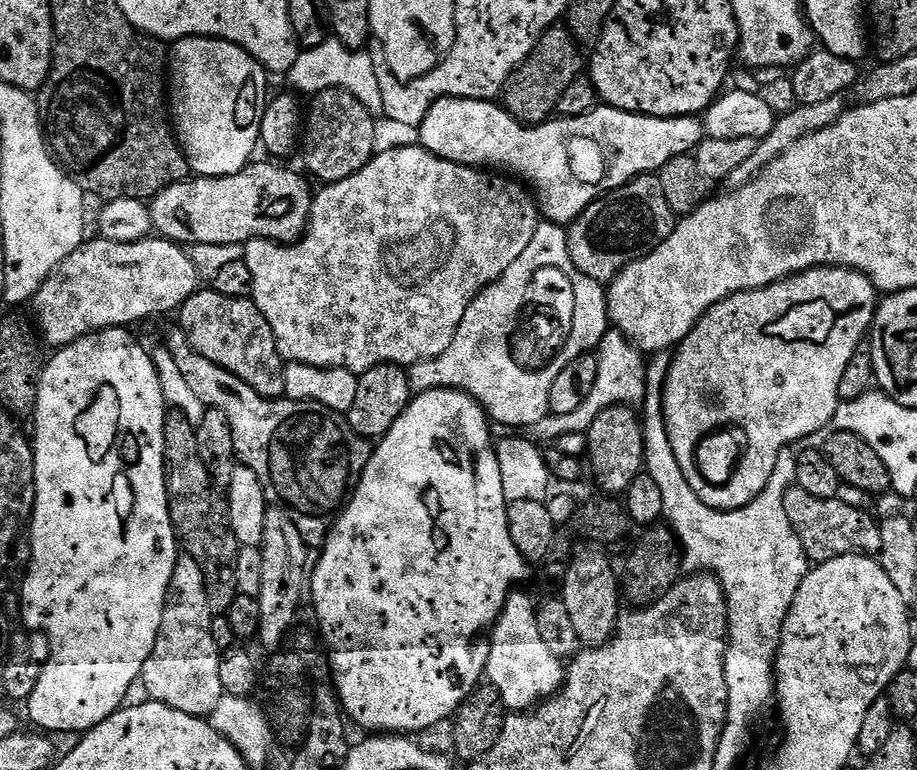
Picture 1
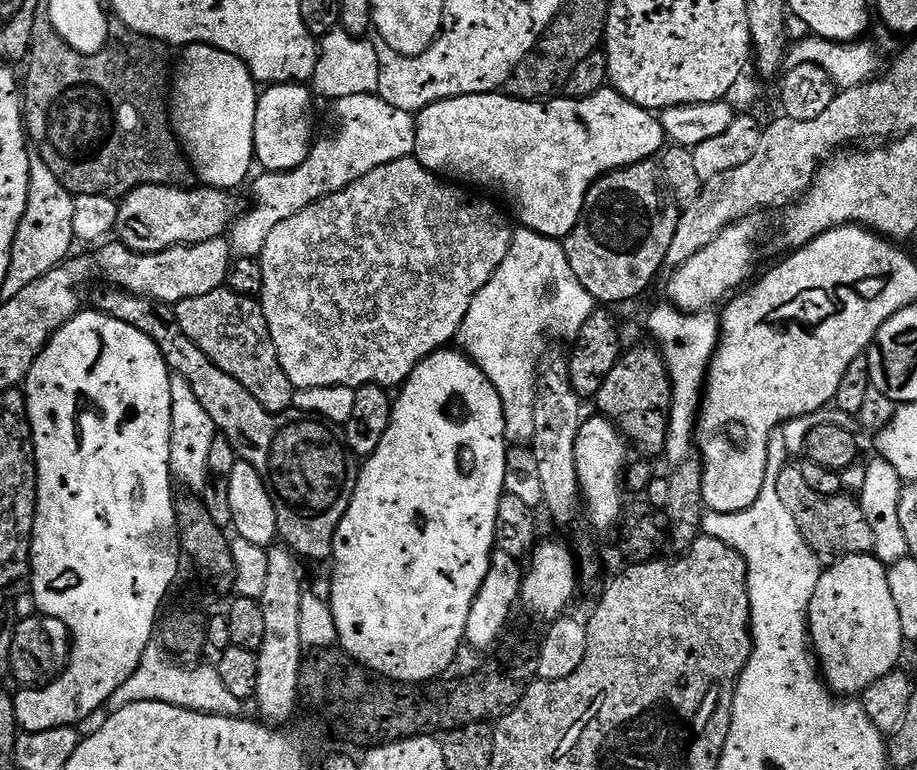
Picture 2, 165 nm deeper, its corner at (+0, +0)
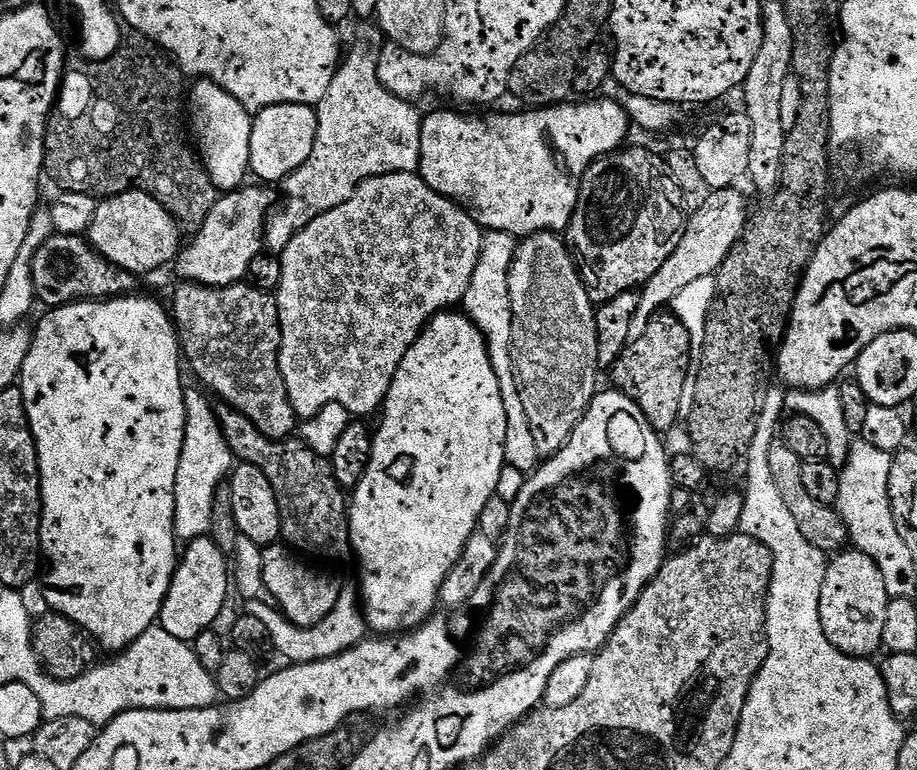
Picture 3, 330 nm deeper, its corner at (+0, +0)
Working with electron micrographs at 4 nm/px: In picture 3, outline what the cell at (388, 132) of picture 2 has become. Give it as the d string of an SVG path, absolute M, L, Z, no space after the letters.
M356 44L349 52L347 49L340 67L336 69L334 82L330 82L330 90L326 90L320 103L315 105L318 138L314 142L314 150L310 150L310 158L306 158L306 162L298 166L294 174L282 181L284 205L281 208L279 205L269 215L268 225L264 227L263 247L267 251L273 254L284 252L294 234L298 234L306 225L314 222L314 218L326 214L326 210L334 210L334 206L350 202L350 198L354 198L354 190L358 190L358 186L370 177L391 172L419 173L422 112L416 109L417 105L413 101L390 94L390 90L386 90L386 86L378 82L377 55L377 49L372 49L368 44Z

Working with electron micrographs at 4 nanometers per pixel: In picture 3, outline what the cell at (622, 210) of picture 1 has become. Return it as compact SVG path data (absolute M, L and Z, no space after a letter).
M627 148L617 150L607 156L601 156L585 170L584 177L580 179L576 209L572 215L572 221L569 222L566 229L566 243L572 253L572 259L576 261L576 269L580 271L580 277L584 280L586 290L590 294L593 304L597 306L610 302L610 298L618 298L618 294L637 291L643 288L650 278L654 278L654 274L658 274L658 270L662 270L662 262L666 262L666 258L670 258L670 254L674 254L686 223L685 213L678 203L678 197L672 187L672 180L668 177L668 165L665 157L663 155L655 156L654 153L647 152L644 148Z

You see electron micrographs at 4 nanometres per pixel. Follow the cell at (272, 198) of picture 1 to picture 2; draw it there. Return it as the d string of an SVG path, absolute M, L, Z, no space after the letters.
M142 186L119 201L115 235L119 243L135 252L161 252L167 248L221 239L238 216L236 200L232 196L235 195L231 191L207 186Z

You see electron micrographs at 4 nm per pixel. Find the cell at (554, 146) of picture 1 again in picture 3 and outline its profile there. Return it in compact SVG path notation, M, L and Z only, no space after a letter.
M588 98L585 104L553 104L546 108L533 107L531 110L520 110L524 112L512 112L507 116L500 112L497 116L488 116L483 120L480 116L463 116L460 112L432 112L423 117L422 120L422 142L420 143L420 171L418 175L424 179L426 186L430 186L438 194L442 194L447 200L454 200L462 208L468 209L472 217L481 228L488 232L505 232L517 238L532 236L535 232L563 233L568 224L572 221L572 215L578 202L578 188L580 179L584 177L584 172L592 163L607 156L619 149L625 143L628 136L630 121L628 112L623 103L612 100L596 100L600 98Z

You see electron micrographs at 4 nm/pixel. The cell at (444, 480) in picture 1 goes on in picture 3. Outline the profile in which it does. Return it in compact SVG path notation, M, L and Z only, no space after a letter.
M463 311L440 312L424 327L424 331L410 346L410 350L406 350L406 358L402 358L394 374L394 382L390 386L388 397L384 399L380 418L380 429L375 429L372 437L370 466L362 482L358 482L358 486L350 496L348 529L352 539L352 552L360 559L358 591L364 610L364 619L367 620L369 629L376 634L403 634L411 629L419 628L437 611L440 604L440 587L446 582L450 570L460 560L468 539L476 535L482 518L482 510L486 507L486 502L490 502L490 498L496 495L498 478L505 466L506 406L502 406L502 390L498 386L494 366L488 357L484 335L480 333L478 326L474 326L474 322L464 315Z

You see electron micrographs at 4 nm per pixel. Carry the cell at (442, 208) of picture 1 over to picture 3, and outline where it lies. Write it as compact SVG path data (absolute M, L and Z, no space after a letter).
M391 172L381 176L372 176L354 190L354 198L342 206L334 206L334 210L326 210L314 222L310 222L286 246L284 252L279 253L282 266L282 282L274 293L280 319L280 369L282 382L286 382L286 394L290 394L290 406L294 406L297 417L301 421L314 418L322 406L337 404L346 406L349 414L356 418L368 418L371 412L381 411L384 399L388 397L390 386L394 382L394 374L406 358L406 350L417 340L440 312L446 312L463 305L466 290L470 290L470 278L474 278L474 266L478 266L478 258L482 254L482 242L486 232L477 224L471 212L460 207L454 200L447 200L438 194L417 173Z

